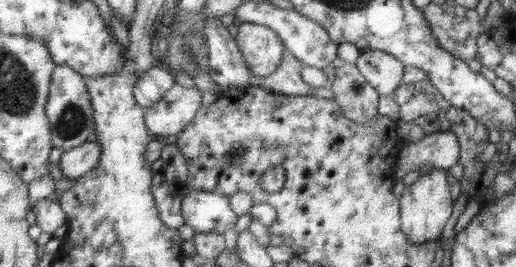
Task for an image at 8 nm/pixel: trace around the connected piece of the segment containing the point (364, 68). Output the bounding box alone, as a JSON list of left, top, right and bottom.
[354,50,403,96]

